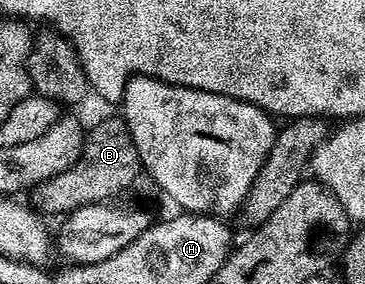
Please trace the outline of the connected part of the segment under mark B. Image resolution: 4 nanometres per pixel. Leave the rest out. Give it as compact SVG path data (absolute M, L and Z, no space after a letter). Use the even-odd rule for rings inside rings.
M124 117L105 118L97 122L88 131L85 147L79 160L67 172L59 172L46 182L33 187L32 205L42 215L65 214L68 210L79 212L84 206L96 206L108 203L116 194L121 194L137 177L142 177L141 157L135 148L135 140L131 140L131 132L127 128Z

